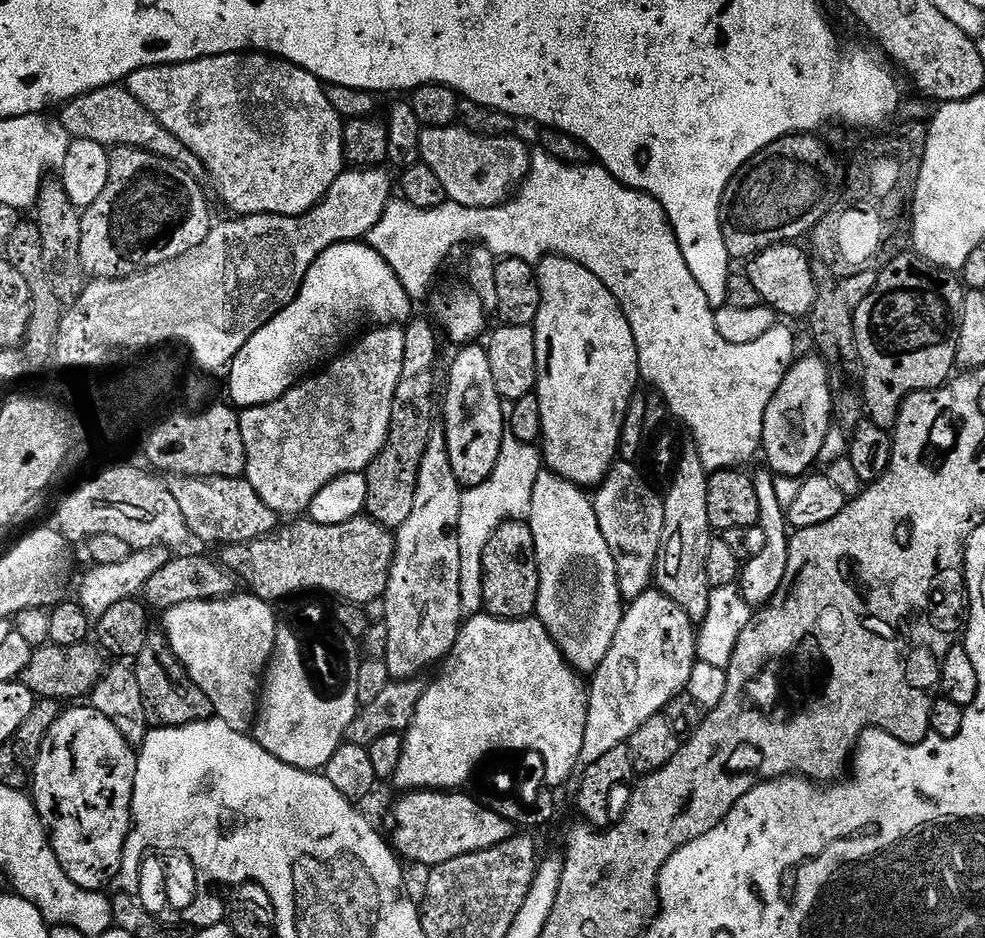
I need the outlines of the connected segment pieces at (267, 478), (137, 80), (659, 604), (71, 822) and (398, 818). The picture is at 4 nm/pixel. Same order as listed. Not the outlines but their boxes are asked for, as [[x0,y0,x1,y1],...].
[[239,324,406,518],[126,52,346,216],[579,590,697,769],[30,706,137,892],[390,790,514,866]]

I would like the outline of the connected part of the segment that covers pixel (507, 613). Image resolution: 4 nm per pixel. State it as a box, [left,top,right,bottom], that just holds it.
[482,520,540,620]

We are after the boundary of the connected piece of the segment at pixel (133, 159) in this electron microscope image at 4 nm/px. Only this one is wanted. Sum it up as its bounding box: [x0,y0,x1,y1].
[81,147,214,280]

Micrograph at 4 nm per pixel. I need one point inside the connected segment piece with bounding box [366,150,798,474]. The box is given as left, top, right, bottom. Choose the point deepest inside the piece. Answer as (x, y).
(720, 390)

